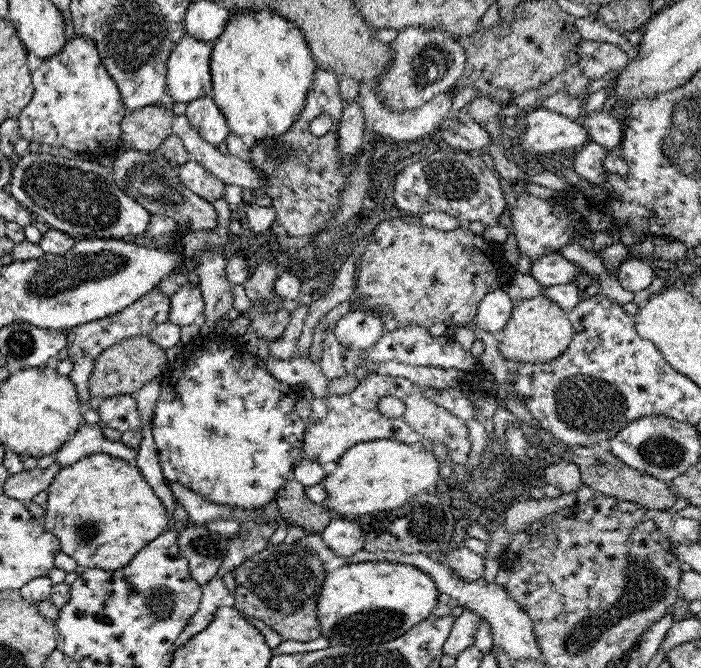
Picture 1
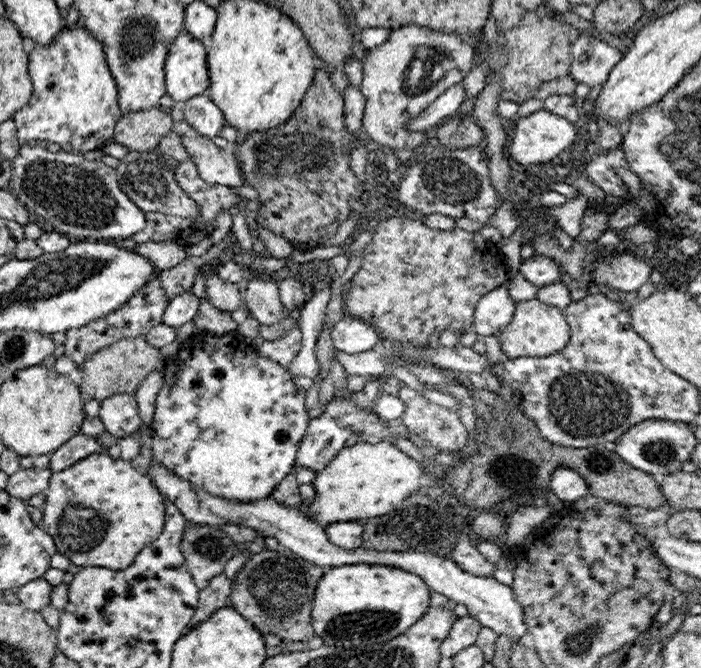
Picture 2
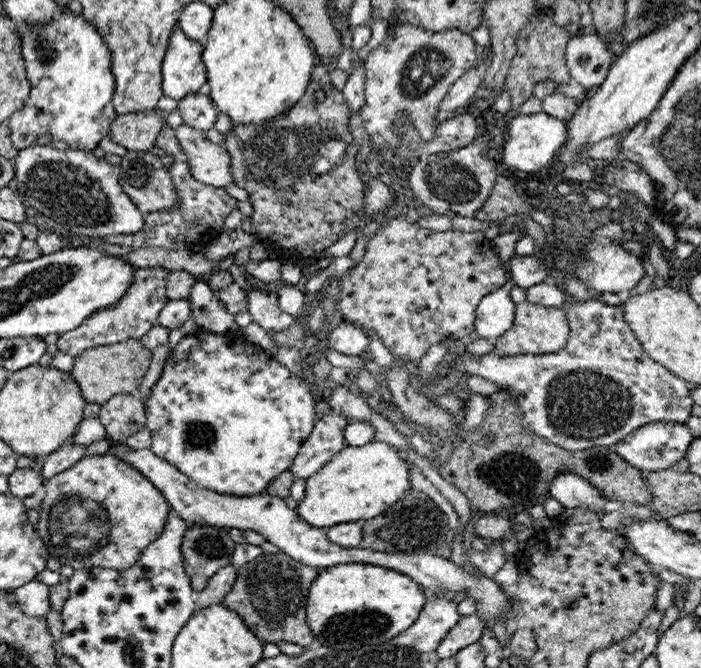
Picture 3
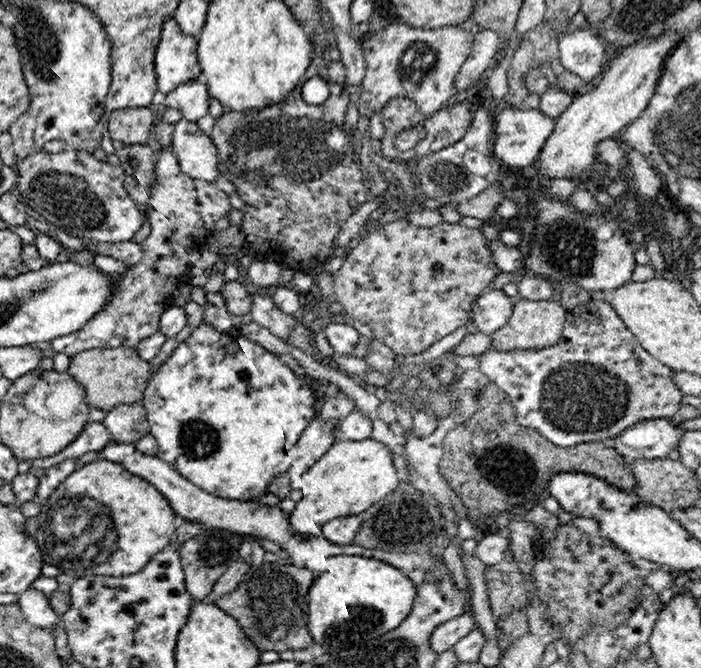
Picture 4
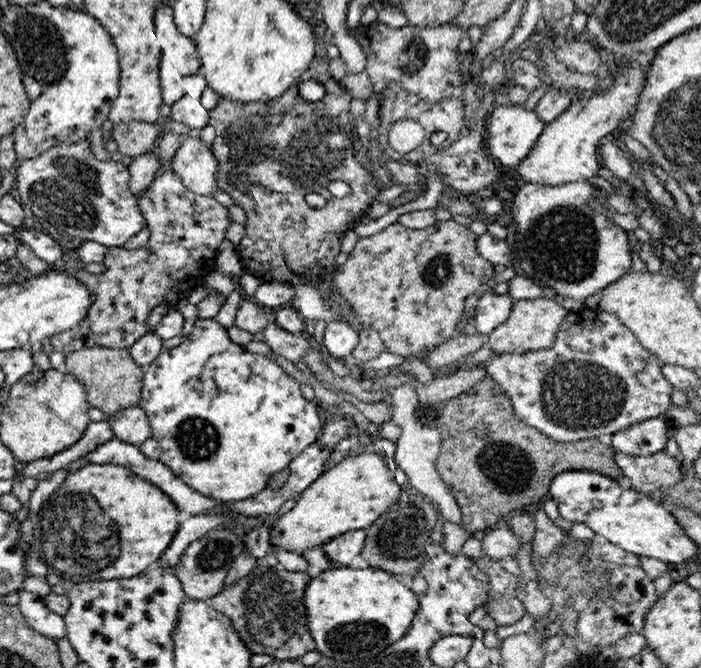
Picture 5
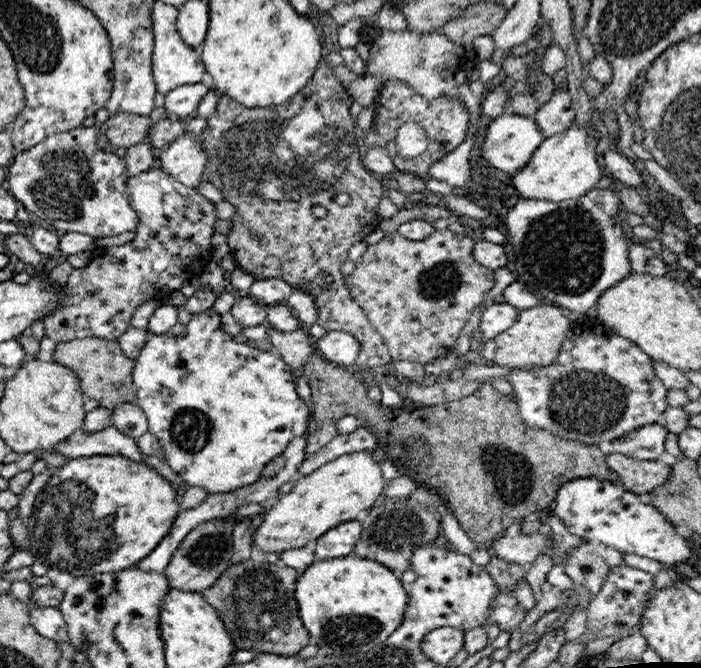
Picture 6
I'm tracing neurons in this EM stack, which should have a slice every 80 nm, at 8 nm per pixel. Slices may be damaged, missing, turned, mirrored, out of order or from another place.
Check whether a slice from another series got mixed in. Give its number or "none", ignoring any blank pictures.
none

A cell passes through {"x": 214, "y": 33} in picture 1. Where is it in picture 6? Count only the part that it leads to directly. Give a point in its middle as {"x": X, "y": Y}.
{"x": 192, "y": 19}

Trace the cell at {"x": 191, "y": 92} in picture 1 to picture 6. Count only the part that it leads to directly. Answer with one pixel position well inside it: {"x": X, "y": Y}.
{"x": 173, "y": 64}

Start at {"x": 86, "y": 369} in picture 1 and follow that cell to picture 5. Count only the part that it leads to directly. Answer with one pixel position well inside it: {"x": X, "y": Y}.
{"x": 185, "y": 228}

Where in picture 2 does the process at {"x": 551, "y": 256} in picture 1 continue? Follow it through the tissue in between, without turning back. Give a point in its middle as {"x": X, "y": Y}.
{"x": 538, "y": 270}

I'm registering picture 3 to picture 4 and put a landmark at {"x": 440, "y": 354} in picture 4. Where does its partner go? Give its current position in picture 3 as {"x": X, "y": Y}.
{"x": 443, "y": 360}

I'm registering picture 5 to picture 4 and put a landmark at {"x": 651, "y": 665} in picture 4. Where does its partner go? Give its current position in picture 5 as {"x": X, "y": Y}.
{"x": 650, "y": 663}

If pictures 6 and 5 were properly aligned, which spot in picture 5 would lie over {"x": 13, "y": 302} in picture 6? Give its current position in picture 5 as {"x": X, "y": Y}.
{"x": 17, "y": 310}

